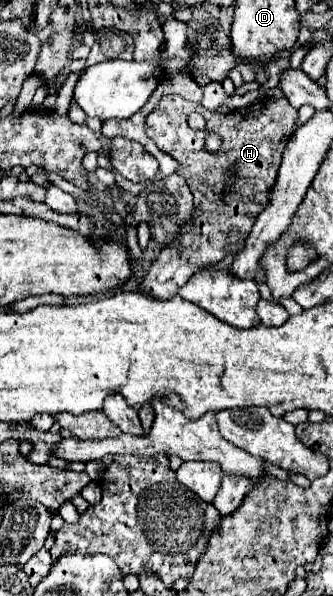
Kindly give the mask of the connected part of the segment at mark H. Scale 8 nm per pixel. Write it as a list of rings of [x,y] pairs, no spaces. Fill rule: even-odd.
[[[162,96],[154,112],[146,116],[146,134],[162,152],[180,162],[178,174],[186,178],[194,194],[196,212],[192,222],[180,228],[178,240],[160,252],[158,260],[146,272],[140,290],[154,298],[172,298],[194,272],[220,262],[230,252],[242,250],[256,216],[270,202],[280,158],[294,134],[296,122],[298,110],[292,108],[286,98],[262,98],[248,108],[216,114],[180,96]],[[192,112],[204,116],[204,130],[190,128],[188,116]],[[206,132],[214,132],[222,138],[218,152],[208,152],[204,148]]]

